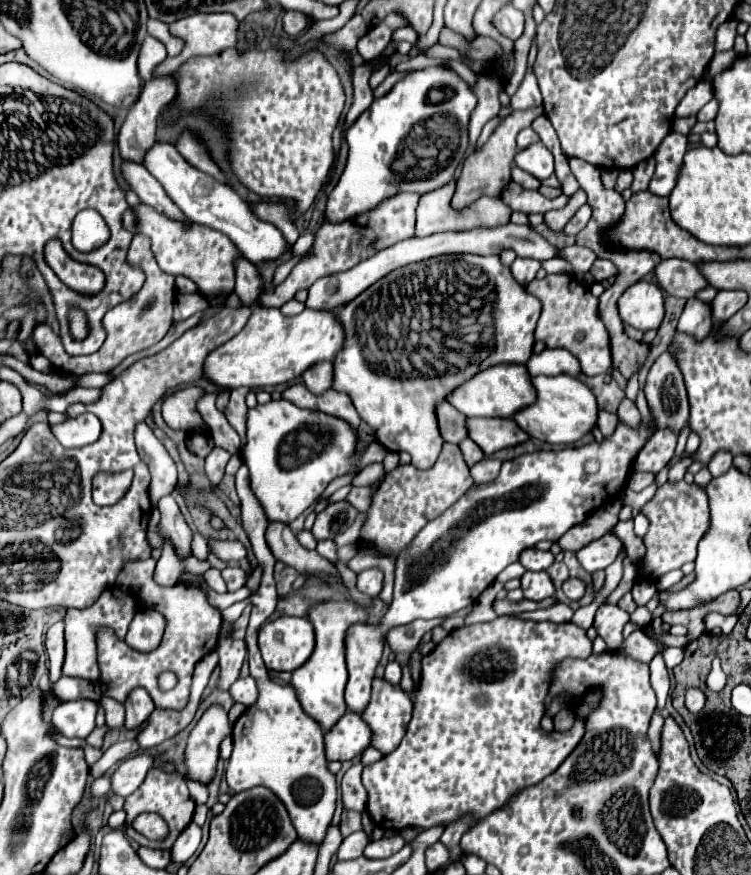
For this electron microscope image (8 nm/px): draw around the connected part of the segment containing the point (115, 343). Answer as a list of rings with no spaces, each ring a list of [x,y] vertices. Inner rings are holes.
[[[134,235],[130,249],[128,249],[128,257],[126,261],[130,261],[130,265],[140,267],[146,275],[144,287],[128,301],[116,305],[114,309],[110,309],[104,319],[102,319],[102,327],[106,329],[106,341],[102,345],[102,349],[98,353],[92,355],[84,355],[84,357],[70,357],[62,343],[60,337],[50,329],[50,325],[38,325],[34,329],[34,343],[36,349],[50,359],[50,363],[64,373],[70,375],[82,375],[82,373],[110,373],[114,367],[118,367],[128,355],[140,353],[152,345],[156,345],[172,327],[172,303],[174,303],[174,275],[164,273],[152,251],[150,251],[150,241],[144,235]]]

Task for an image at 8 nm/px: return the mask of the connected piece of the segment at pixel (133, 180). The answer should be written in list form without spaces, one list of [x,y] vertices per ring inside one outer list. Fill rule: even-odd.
[[[122,161],[122,177],[126,179],[126,183],[130,185],[130,189],[140,197],[142,203],[152,205],[154,209],[166,213],[172,219],[182,219],[188,221],[184,217],[184,213],[172,203],[172,199],[166,195],[166,191],[162,189],[162,185],[140,165],[140,163],[132,163],[132,161]]]

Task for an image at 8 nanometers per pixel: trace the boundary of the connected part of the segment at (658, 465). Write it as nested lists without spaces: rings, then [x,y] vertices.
[[[670,429],[656,431],[638,453],[636,469],[658,473],[674,457],[674,449],[676,449],[676,435]]]

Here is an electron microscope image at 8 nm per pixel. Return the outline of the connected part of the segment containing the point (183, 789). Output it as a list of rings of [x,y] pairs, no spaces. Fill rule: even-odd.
[[[152,769],[148,771],[146,781],[140,785],[138,791],[134,791],[132,795],[128,795],[128,799],[124,801],[124,811],[126,811],[126,835],[138,843],[138,845],[148,845],[148,847],[156,847],[156,849],[170,849],[176,841],[176,837],[182,833],[182,829],[192,821],[192,813],[194,813],[194,801],[188,793],[188,787],[184,783],[184,777],[180,773],[172,773],[166,775],[160,769]],[[144,811],[154,811],[158,813],[166,823],[168,823],[168,835],[162,841],[148,841],[148,837],[140,835],[138,831],[132,829],[132,819],[136,819],[140,813]]]

